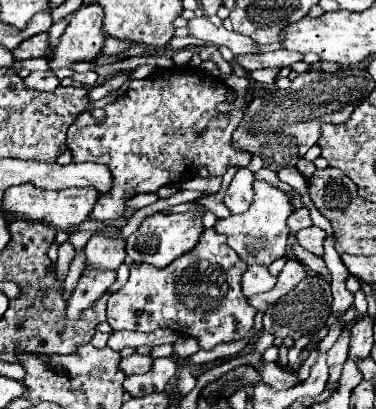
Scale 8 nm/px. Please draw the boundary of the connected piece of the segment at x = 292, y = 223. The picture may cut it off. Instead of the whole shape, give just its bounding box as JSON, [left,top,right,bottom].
[287,207,313,235]

